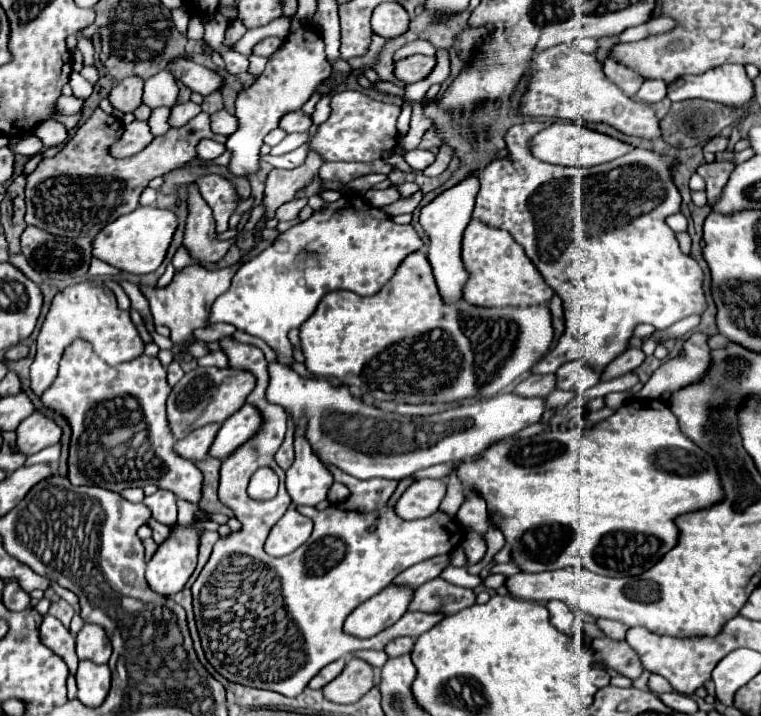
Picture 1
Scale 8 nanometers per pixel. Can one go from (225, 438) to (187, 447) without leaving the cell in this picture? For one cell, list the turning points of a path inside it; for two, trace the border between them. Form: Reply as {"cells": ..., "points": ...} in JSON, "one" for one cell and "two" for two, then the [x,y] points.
{"cells":"two","points":[[207,456],[210,445],[212,445],[212,441],[214,440],[214,437],[216,437],[216,433],[218,432],[218,429],[221,427],[221,424]]}

